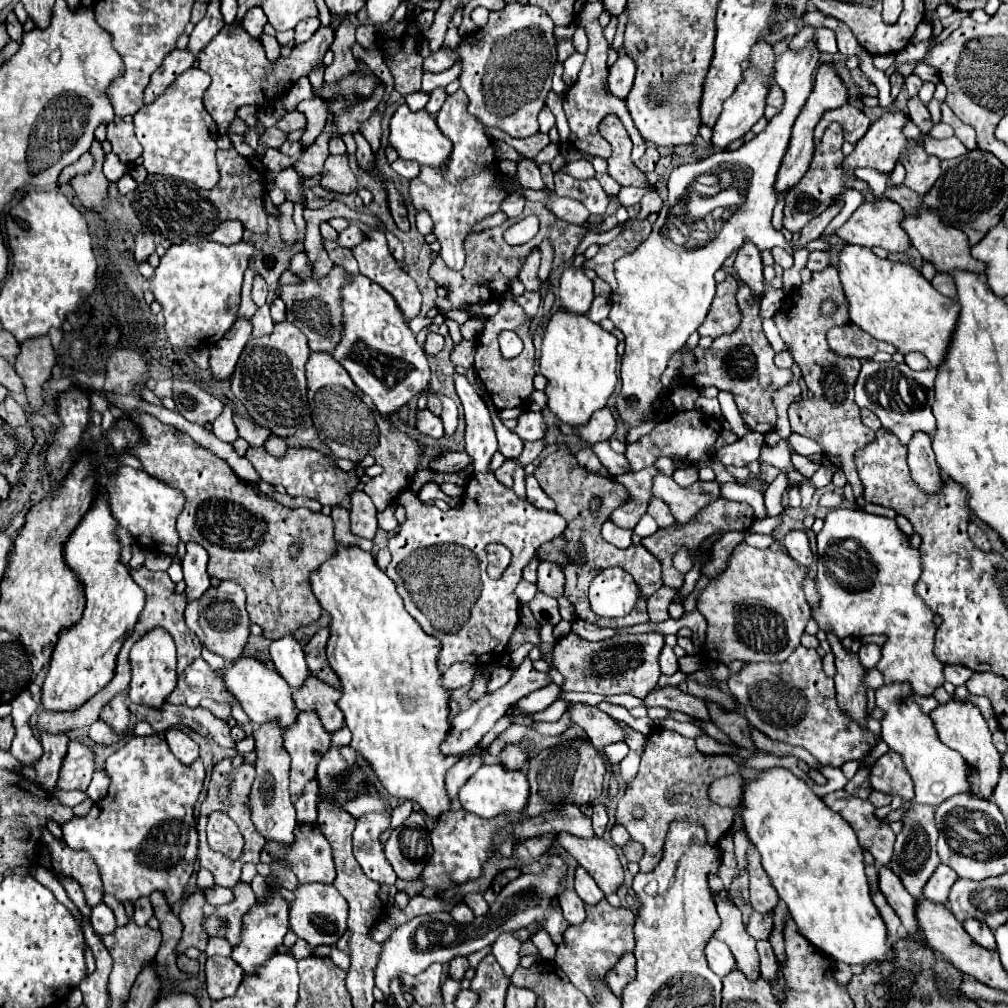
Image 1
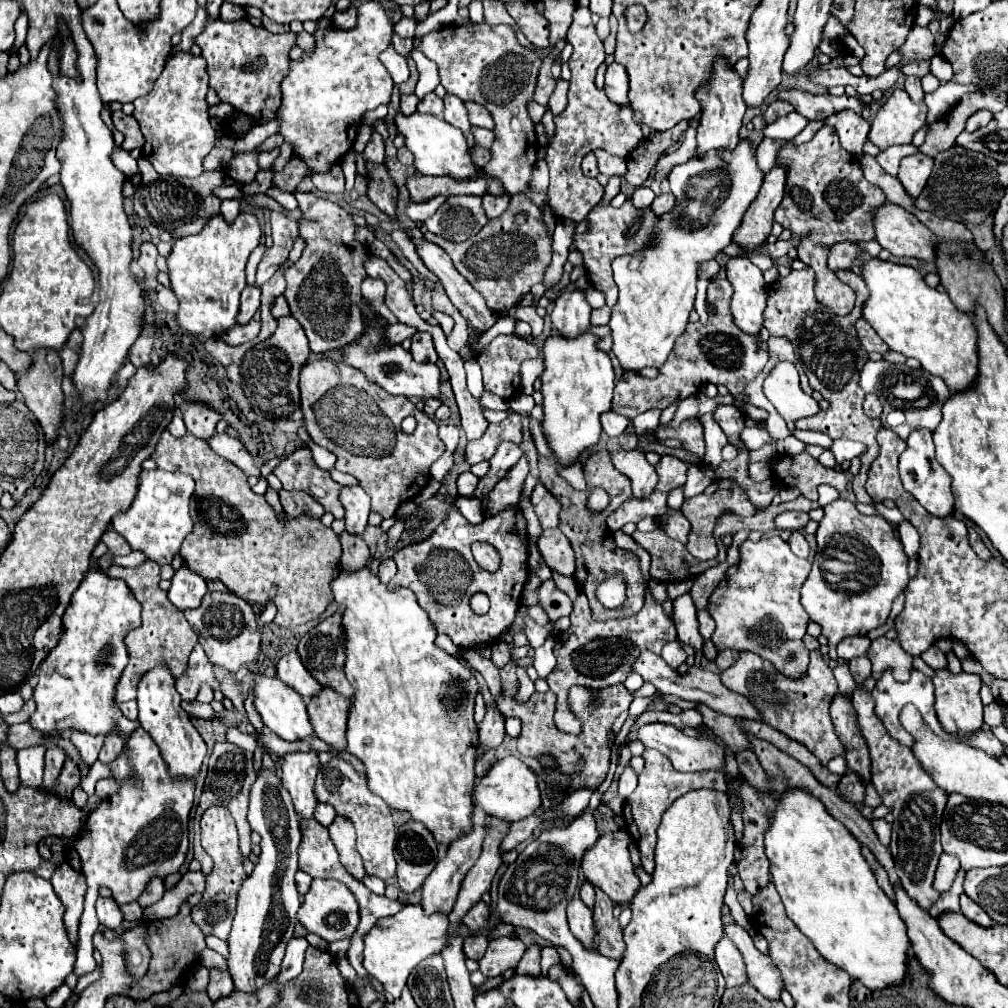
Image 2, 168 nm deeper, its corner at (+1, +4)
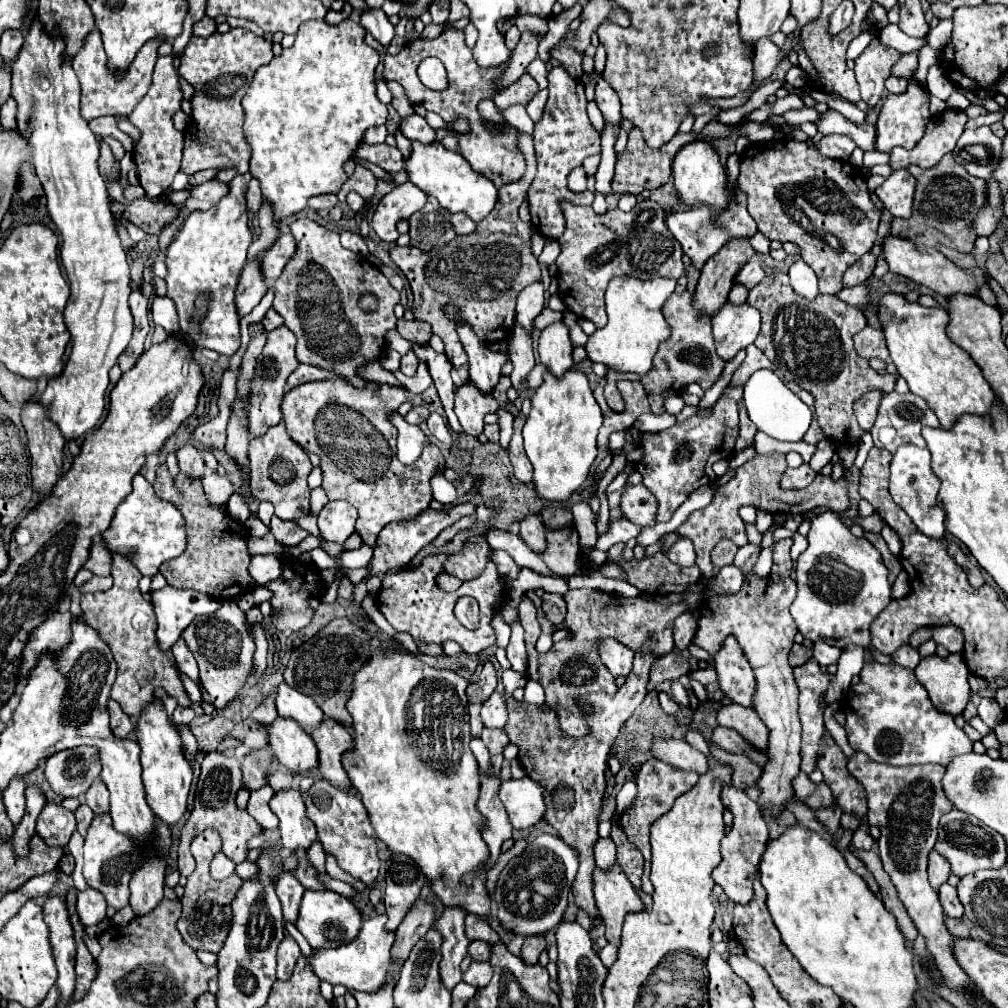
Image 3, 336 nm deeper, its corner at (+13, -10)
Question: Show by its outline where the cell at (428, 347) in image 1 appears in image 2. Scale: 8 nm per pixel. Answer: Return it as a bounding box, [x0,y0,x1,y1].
[411,332,437,362]

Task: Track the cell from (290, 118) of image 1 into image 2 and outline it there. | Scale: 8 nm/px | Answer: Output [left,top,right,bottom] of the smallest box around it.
[233,120,279,152]

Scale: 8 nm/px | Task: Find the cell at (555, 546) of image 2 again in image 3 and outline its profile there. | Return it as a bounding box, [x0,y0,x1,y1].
[543,528,579,576]

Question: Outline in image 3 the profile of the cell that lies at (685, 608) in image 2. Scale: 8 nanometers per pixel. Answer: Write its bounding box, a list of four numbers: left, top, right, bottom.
[673,610,697,650]

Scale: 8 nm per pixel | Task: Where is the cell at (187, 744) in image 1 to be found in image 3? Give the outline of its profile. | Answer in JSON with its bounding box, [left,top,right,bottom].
[135,700,191,828]

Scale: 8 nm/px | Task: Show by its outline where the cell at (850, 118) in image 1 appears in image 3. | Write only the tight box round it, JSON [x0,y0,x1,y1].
[815,134,855,158]

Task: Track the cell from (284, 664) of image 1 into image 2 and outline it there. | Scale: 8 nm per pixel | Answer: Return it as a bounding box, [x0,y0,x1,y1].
[277,652,323,698]

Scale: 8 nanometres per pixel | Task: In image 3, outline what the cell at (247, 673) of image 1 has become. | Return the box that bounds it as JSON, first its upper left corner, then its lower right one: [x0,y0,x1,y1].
[269,718,319,774]

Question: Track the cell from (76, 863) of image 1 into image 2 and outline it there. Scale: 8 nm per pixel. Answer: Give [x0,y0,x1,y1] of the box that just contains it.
[51,862,87,942]

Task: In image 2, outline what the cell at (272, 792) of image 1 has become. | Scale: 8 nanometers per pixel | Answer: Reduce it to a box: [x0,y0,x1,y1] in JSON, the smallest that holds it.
[227,772,301,992]

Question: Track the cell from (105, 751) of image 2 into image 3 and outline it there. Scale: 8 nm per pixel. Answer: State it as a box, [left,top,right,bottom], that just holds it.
[85,780,109,816]

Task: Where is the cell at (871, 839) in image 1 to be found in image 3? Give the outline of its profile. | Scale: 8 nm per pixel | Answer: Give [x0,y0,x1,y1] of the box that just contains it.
[851,828,875,850]

